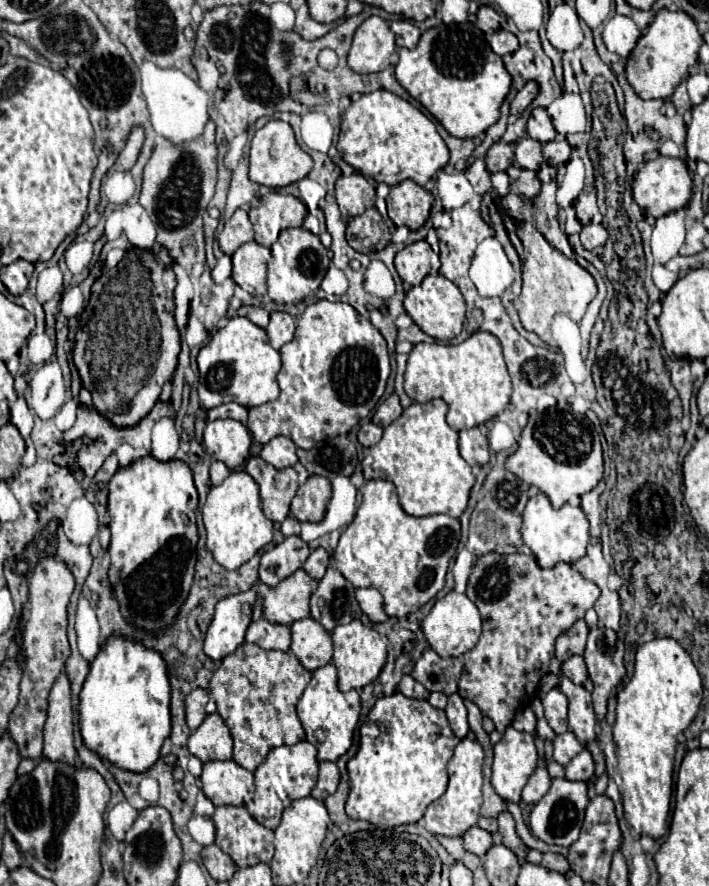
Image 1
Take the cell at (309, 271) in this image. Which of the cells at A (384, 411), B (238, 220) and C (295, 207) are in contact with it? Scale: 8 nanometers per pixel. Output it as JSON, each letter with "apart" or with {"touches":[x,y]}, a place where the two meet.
{"A":"apart","B":"apart","C":{"touches":[282,231]}}

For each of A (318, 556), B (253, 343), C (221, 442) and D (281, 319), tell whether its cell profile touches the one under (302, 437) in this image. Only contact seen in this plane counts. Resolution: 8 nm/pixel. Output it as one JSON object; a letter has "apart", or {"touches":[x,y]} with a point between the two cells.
{"A":"apart","B":{"touches":[276,382]},"C":{"touches":[249,431]},"D":{"touches":[293,336]}}

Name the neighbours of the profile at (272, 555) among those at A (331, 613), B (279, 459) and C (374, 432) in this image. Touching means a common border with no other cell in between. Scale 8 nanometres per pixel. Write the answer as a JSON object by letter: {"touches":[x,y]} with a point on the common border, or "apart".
{"A":"apart","B":"apart","C":"apart"}

